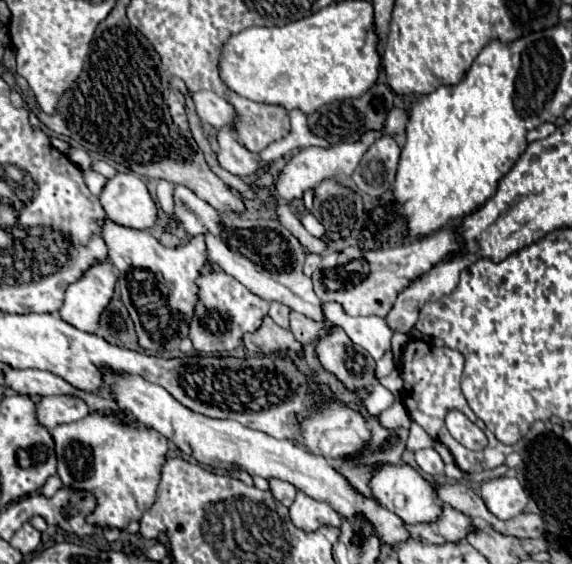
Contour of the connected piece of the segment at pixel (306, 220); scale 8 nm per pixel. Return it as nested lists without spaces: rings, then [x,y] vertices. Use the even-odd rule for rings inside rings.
[[[304,215],[302,217],[302,225],[306,227],[306,231],[310,233],[310,235],[314,235],[314,237],[318,237],[318,239],[322,239],[324,237],[324,227],[322,227],[322,223],[314,217],[314,215]]]

